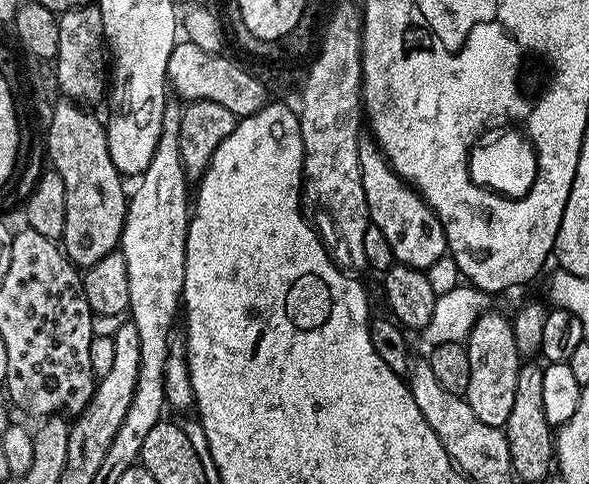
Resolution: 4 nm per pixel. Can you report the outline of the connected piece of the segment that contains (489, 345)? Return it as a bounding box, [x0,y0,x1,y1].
[464,311,520,426]

